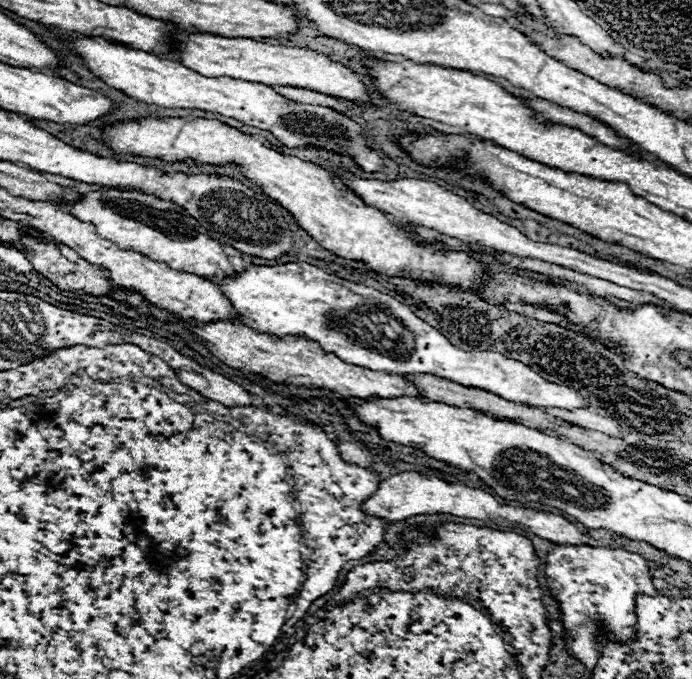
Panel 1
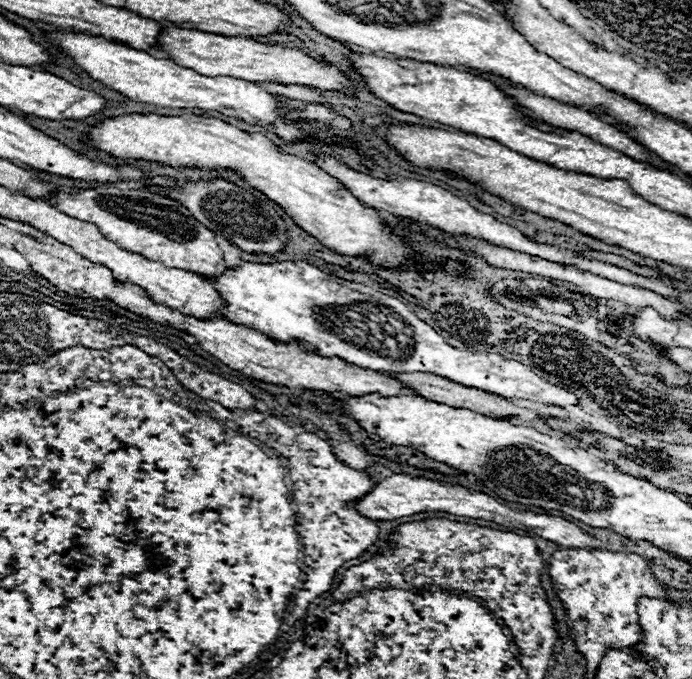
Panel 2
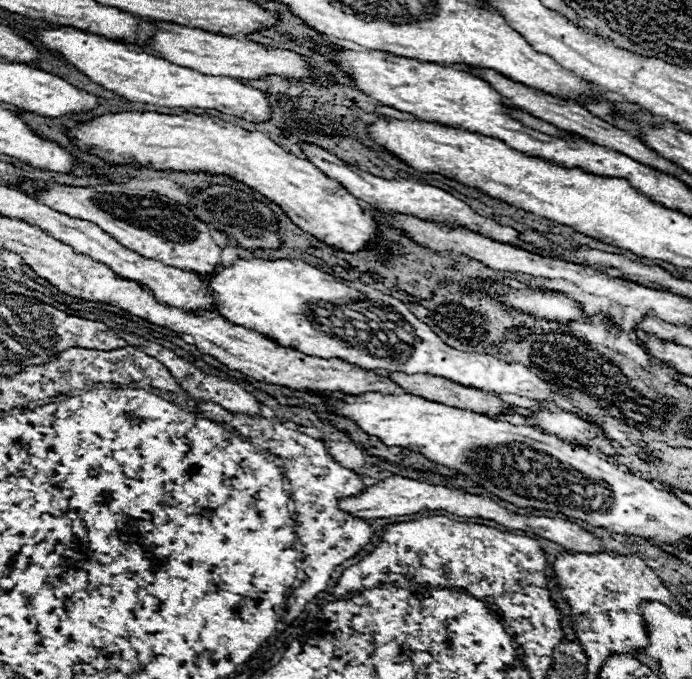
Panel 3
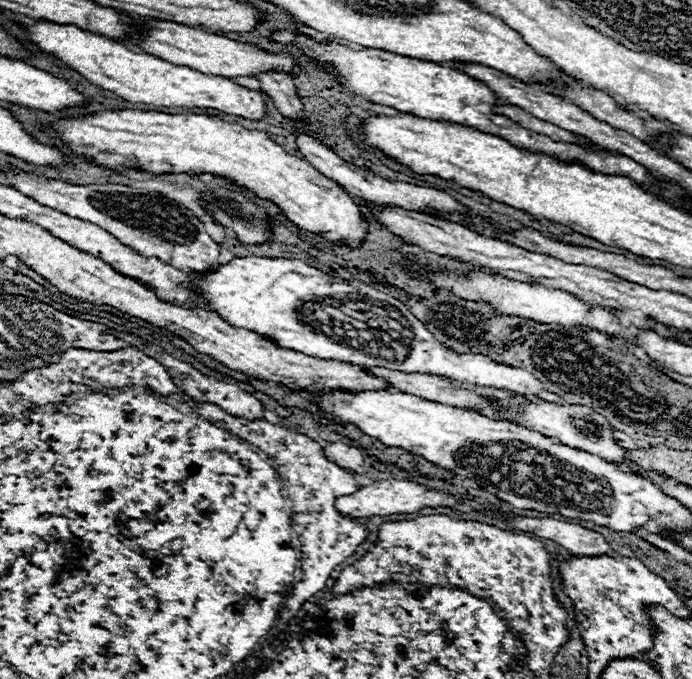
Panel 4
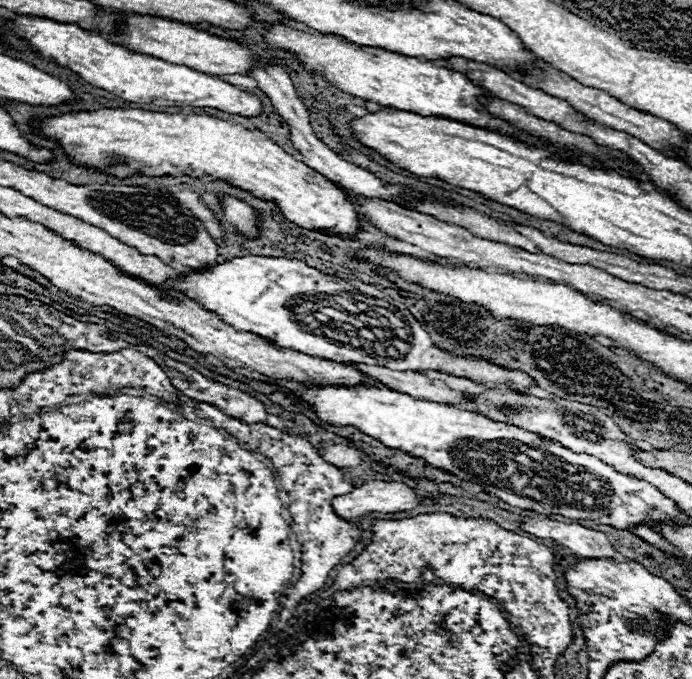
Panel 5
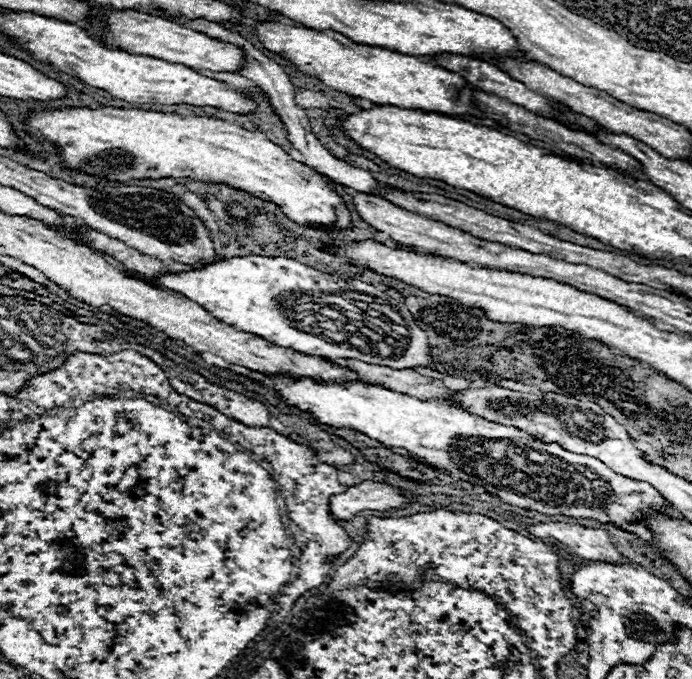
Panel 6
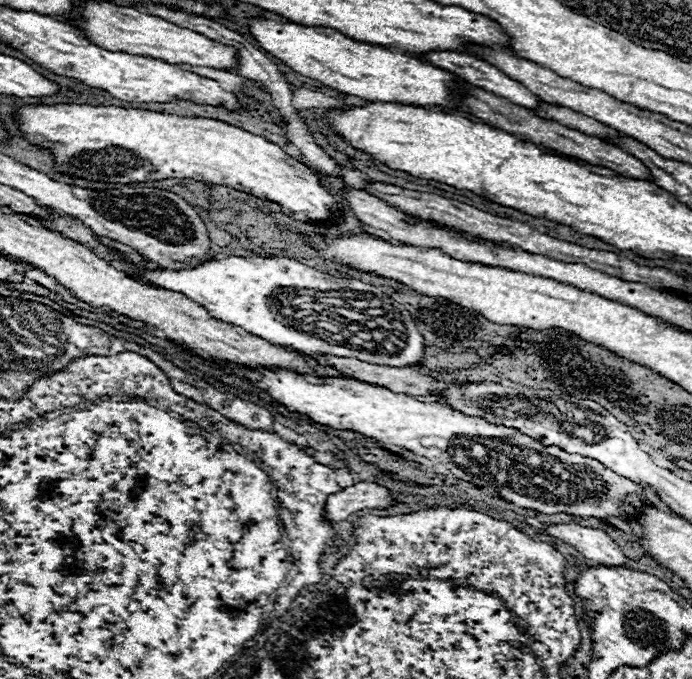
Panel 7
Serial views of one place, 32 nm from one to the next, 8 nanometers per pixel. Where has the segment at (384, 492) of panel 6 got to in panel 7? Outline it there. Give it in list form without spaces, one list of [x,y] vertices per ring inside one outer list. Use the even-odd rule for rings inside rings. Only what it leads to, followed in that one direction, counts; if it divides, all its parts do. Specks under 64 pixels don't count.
[[[358,482],[344,488],[342,492],[336,492],[334,496],[328,496],[324,516],[326,520],[330,520],[330,524],[338,524],[358,510],[384,508],[390,504],[394,502],[388,498],[388,490],[384,486],[372,482]]]

